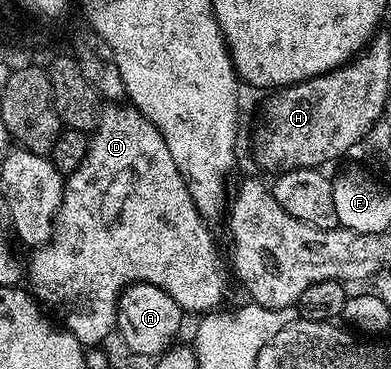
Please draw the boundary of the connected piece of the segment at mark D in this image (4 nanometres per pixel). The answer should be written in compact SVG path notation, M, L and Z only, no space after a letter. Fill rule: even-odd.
M131 104L105 105L101 109L100 120L96 124L96 129L91 131L85 158L78 164L76 171L67 175L62 204L56 214L56 228L52 232L51 240L45 246L37 246L31 251L32 259L28 262L28 272L26 268L26 276L27 278L29 276L32 280L31 293L59 319L63 329L71 332L80 341L81 346L85 348L99 347L100 341L108 333L111 335L115 331L116 303L120 297L120 291L136 282L154 284L158 288L162 288L162 292L166 292L166 296L174 298L181 311L193 310L196 316L215 311L221 305L219 302L224 298L224 266L220 263L220 254L216 251L215 244L212 243L212 234L208 231L208 226L209 223L198 212L198 208L188 191L188 185L184 183L184 177L180 175L179 168L174 164L174 156L170 156L170 148L166 148L166 140L162 140L156 125Z

